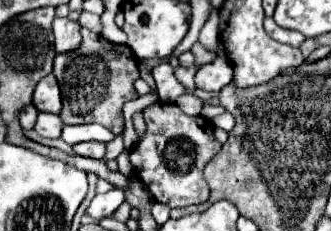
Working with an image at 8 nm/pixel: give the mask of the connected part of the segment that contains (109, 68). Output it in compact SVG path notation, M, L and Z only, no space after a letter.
M87 28L81 30L83 42L77 50L63 52L55 56L53 74L61 88L63 124L89 124L99 122L115 134L123 132L123 104L137 98L133 88L135 78L139 78L139 68L133 52L125 44L113 44L101 34Z

